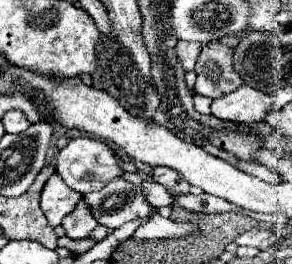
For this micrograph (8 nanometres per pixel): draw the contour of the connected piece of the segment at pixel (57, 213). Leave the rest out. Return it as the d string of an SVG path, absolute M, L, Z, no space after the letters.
M52 174L44 184L42 200L40 200L42 212L46 214L50 226L58 226L62 218L76 208L80 198L82 196L76 194L72 188L68 188L60 176Z

